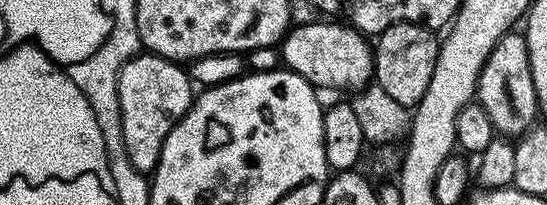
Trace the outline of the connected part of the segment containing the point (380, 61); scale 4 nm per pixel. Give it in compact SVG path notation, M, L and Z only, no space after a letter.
M422 23L391 25L375 39L373 47L375 83L399 105L408 109L416 108L417 103L423 101L423 93L427 93L427 85L431 85L431 73L435 73L438 46L438 36Z

